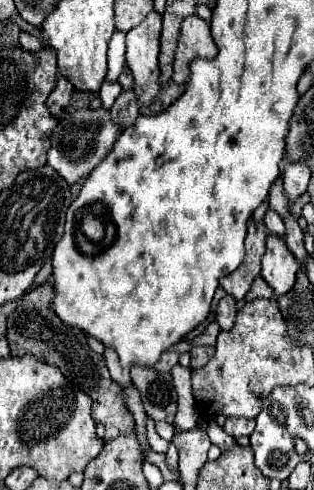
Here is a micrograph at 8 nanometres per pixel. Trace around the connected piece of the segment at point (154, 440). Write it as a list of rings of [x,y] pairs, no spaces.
[[[147,417],[146,431],[151,449],[153,449],[156,453],[166,454],[168,451],[169,442],[158,436],[154,425],[155,422],[150,417]]]

